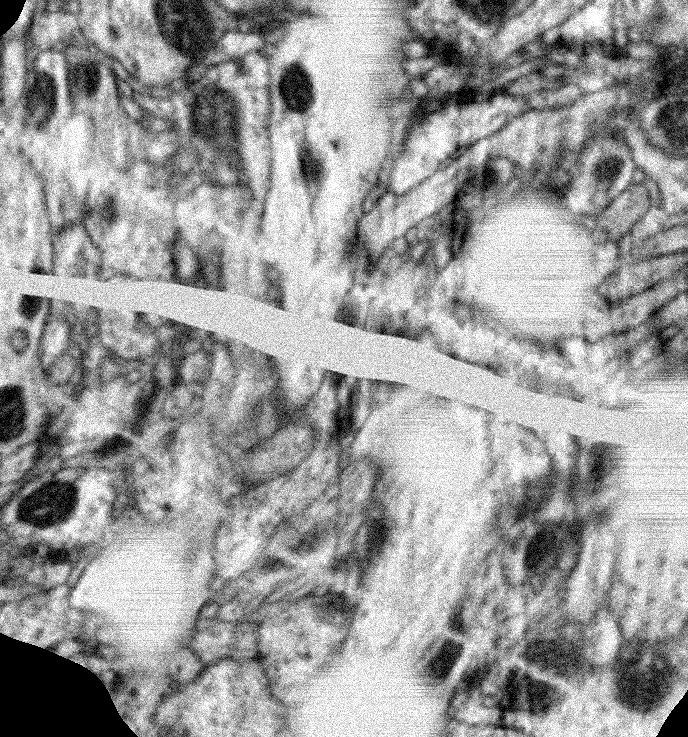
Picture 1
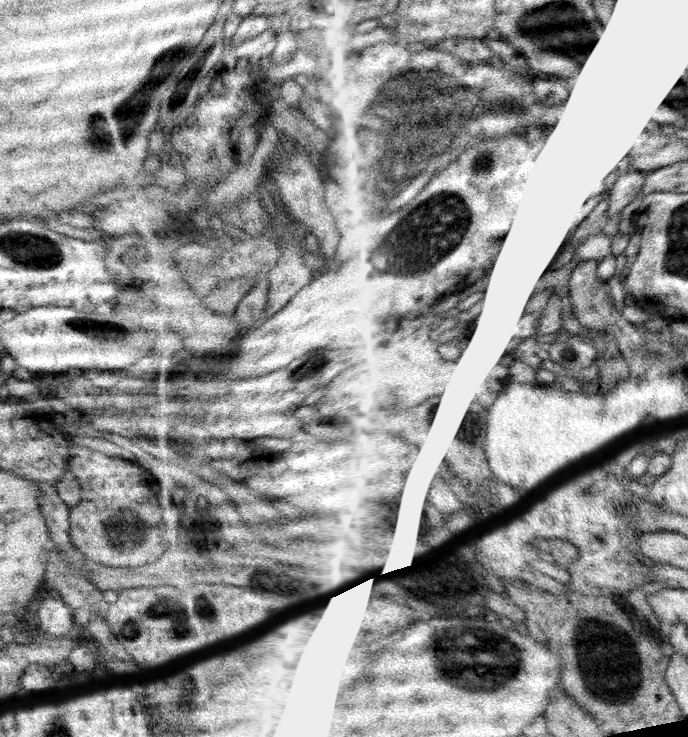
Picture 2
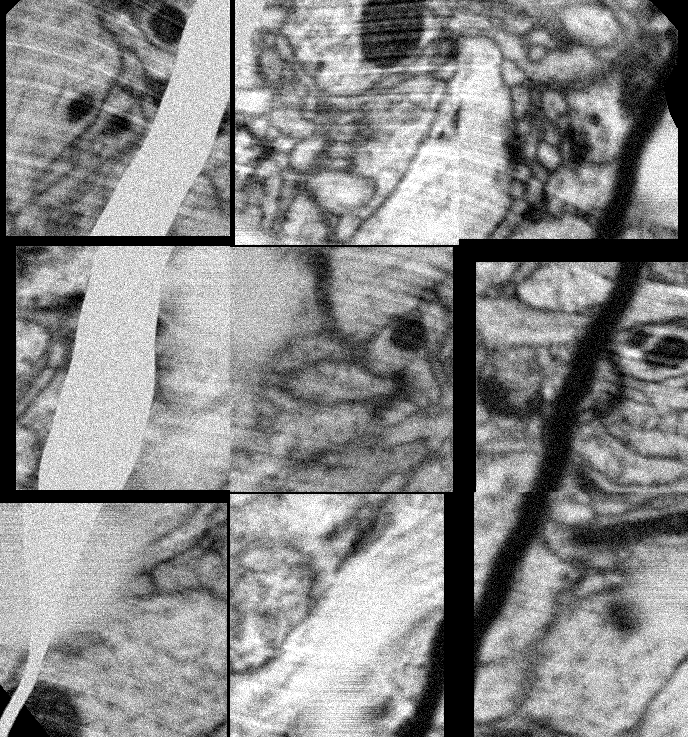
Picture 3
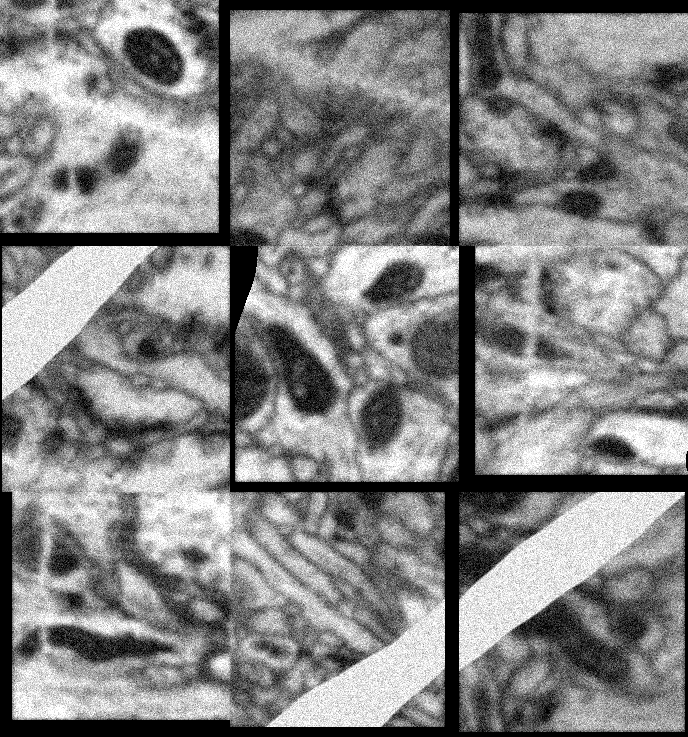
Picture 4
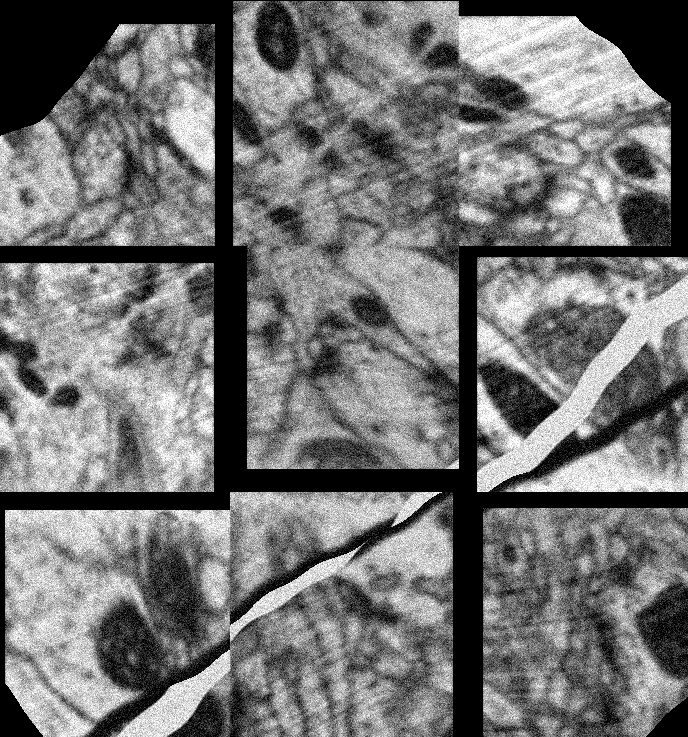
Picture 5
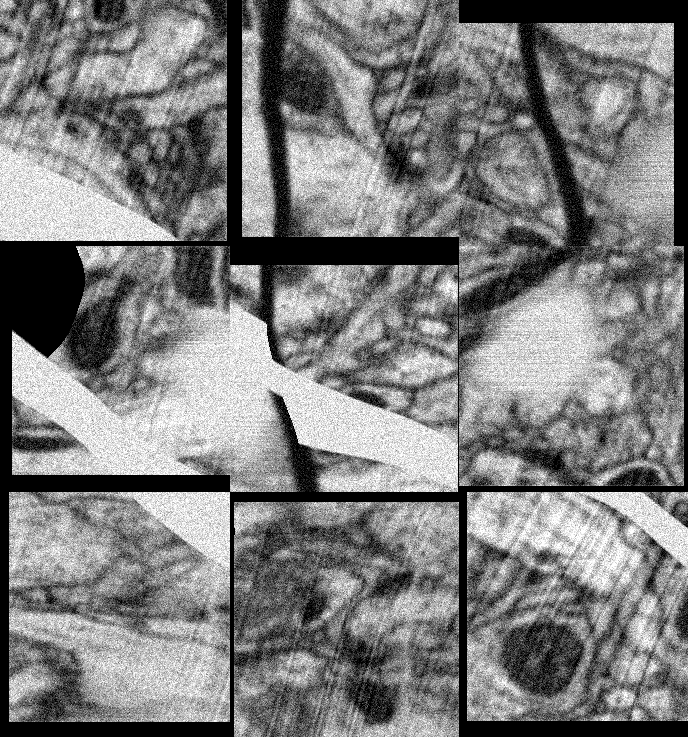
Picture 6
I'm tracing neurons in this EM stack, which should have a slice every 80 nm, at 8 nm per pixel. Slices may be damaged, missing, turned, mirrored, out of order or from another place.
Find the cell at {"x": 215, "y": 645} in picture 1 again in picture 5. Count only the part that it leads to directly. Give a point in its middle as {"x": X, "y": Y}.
{"x": 85, "y": 222}

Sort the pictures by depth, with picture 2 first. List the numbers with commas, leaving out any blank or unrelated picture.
2, 5, 4, 1, 3, 6

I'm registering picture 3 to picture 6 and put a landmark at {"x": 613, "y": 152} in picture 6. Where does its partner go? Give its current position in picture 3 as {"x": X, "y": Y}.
{"x": 329, "y": 163}

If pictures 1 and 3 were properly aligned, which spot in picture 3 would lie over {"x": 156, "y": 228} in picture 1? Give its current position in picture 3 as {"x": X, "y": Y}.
{"x": 247, "y": 173}

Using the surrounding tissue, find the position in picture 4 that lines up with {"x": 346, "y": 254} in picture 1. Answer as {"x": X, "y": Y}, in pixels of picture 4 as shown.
{"x": 507, "y": 203}

